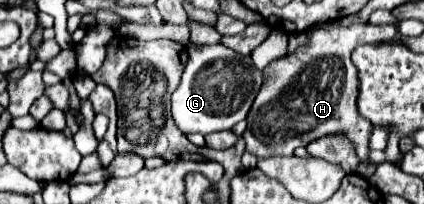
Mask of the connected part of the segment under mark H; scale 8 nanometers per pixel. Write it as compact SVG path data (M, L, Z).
M339 21L333 23L319 23L307 29L309 41L301 47L297 47L293 53L287 57L271 61L263 73L265 73L265 83L259 91L259 95L253 101L253 107L247 115L247 129L243 133L243 139L247 141L247 151L257 155L259 159L263 157L273 157L273 155L293 155L297 147L305 147L307 141L315 141L317 137L323 137L327 133L347 133L357 147L359 155L359 167L355 169L357 175L363 175L363 179L371 179L375 173L377 165L371 163L369 159L369 137L373 131L371 121L359 117L357 111L357 97L359 97L359 79L357 79L357 69L351 61L351 53L357 45L363 43L377 43L377 41L387 41L395 37L395 27L391 25L341 25Z

